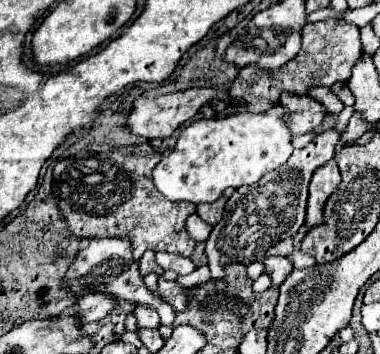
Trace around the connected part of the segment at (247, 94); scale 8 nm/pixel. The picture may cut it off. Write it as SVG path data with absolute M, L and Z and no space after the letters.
M337 18L307 24L303 28L301 52L293 60L289 60L285 66L277 70L263 70L259 66L241 68L241 74L237 76L233 88L229 90L233 100L227 102L213 100L211 106L217 110L217 116L229 116L237 112L265 112L269 106L279 102L283 92L305 96L315 86L333 86L337 82L347 82L361 54L363 52L357 26Z

